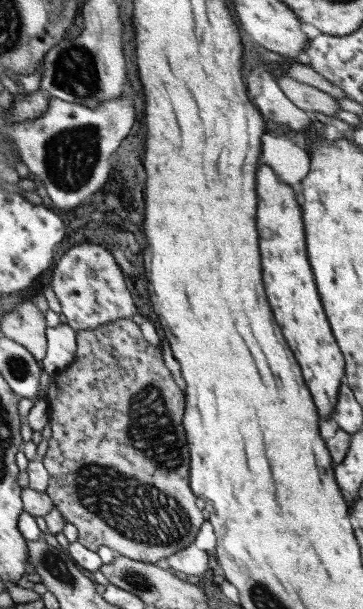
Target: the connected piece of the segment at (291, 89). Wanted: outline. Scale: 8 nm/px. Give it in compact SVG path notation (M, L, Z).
M282 74L278 80L278 86L280 90L284 92L284 96L300 110L304 112L320 112L324 116L336 116L338 112L342 112L342 108L338 106L338 100L314 86L308 86L308 84L302 84L294 78L290 78L288 74Z

